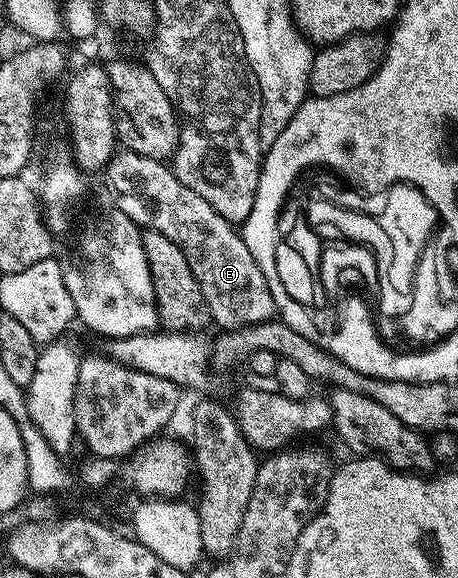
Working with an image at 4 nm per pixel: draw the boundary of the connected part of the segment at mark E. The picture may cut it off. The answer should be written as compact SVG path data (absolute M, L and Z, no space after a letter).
M122 149L110 158L104 176L121 213L143 230L155 229L160 235L168 235L168 239L184 251L184 259L188 259L188 267L192 267L200 291L204 291L211 322L218 324L219 330L243 329L275 320L272 291L268 291L264 271L260 271L252 259L241 232L216 212L208 199L200 199L192 187L184 187L167 162Z

